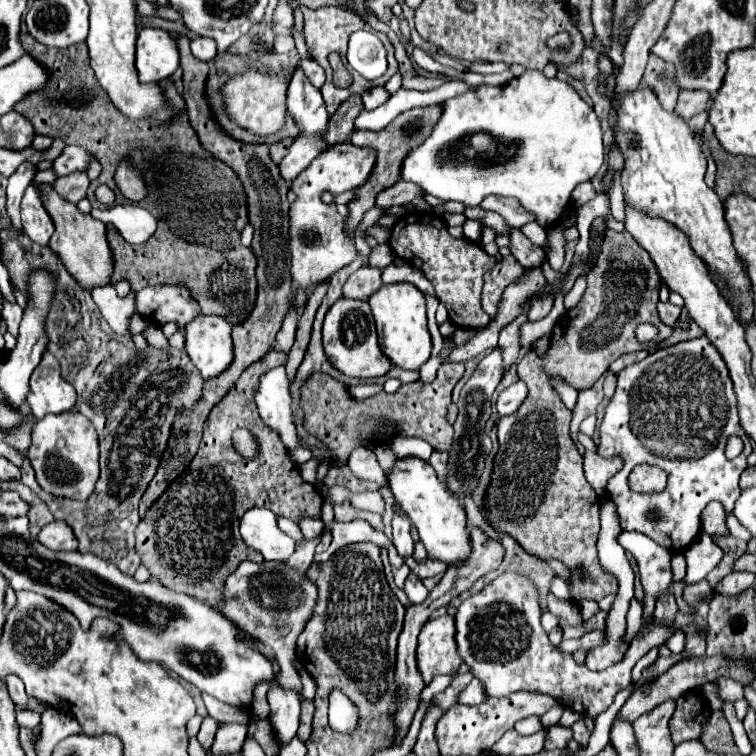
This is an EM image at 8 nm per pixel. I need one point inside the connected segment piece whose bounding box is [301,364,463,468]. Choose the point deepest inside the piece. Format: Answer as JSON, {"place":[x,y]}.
{"place":[342,423]}

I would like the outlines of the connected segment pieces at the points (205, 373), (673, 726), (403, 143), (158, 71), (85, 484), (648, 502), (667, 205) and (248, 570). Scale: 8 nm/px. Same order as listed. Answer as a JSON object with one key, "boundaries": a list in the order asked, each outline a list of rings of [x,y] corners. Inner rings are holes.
{"boundaries":[[[[199,314],[187,324],[185,350],[203,380],[217,378],[233,362],[231,324],[221,316]]],[[[689,690],[683,696],[679,696],[675,712],[669,720],[673,744],[681,744],[685,740],[701,738],[703,726],[707,724],[709,716],[711,716],[711,708],[699,692]]],[[[427,106],[427,108],[413,108],[407,112],[401,112],[389,126],[385,126],[383,130],[355,130],[351,136],[351,142],[359,148],[373,148],[377,152],[375,158],[375,168],[373,174],[369,174],[369,178],[365,180],[365,184],[361,184],[355,192],[355,200],[349,204],[349,216],[345,220],[345,236],[349,236],[351,240],[355,238],[355,230],[359,226],[359,222],[363,220],[365,212],[375,204],[375,196],[377,192],[393,186],[397,182],[399,176],[399,168],[401,168],[401,160],[405,158],[405,152],[409,152],[409,148],[415,148],[417,144],[421,144],[421,140],[425,140],[425,132],[429,132],[433,120],[437,120],[437,112],[439,106]]],[[[141,28],[137,38],[137,72],[141,82],[161,82],[179,68],[175,38],[159,28]]],[[[79,412],[49,414],[35,422],[33,442],[27,458],[35,470],[39,486],[53,494],[71,500],[87,500],[99,480],[99,440],[93,424]]],[[[705,336],[657,350],[649,354],[643,362],[631,364],[617,374],[617,388],[609,406],[605,408],[605,418],[601,422],[601,440],[597,446],[597,454],[603,458],[621,456],[623,460],[623,468],[607,482],[609,498],[617,504],[617,512],[621,512],[621,526],[625,530],[647,534],[667,550],[683,550],[697,538],[701,530],[699,516],[707,502],[719,500],[727,512],[733,510],[733,504],[741,494],[739,476],[747,468],[751,444],[739,424],[733,386],[725,362]],[[731,434],[737,434],[745,442],[743,452],[733,460],[725,456],[725,442]],[[637,464],[653,464],[663,468],[669,478],[667,488],[661,494],[631,492],[627,486],[627,476]],[[651,512],[655,512],[657,518],[649,518]]],[[[639,88],[621,96],[617,112],[619,124],[615,128],[615,138],[625,158],[625,168],[621,174],[625,204],[633,210],[645,212],[651,218],[667,220],[679,228],[703,264],[709,266],[709,270],[725,284],[723,296],[733,308],[739,310],[741,322],[751,324],[751,282],[747,270],[743,268],[743,260],[733,246],[733,234],[723,214],[723,202],[703,180],[707,158],[687,122],[675,112],[663,110],[649,88]]],[[[241,562],[239,568],[227,578],[225,582],[225,606],[219,608],[229,620],[233,620],[241,630],[249,632],[253,638],[261,640],[261,644],[267,648],[267,652],[273,650],[277,664],[279,664],[279,684],[287,690],[295,690],[301,698],[301,724],[297,738],[301,742],[309,740],[311,734],[311,720],[313,720],[313,700],[303,698],[303,684],[299,680],[297,670],[293,670],[295,656],[295,642],[297,636],[303,632],[313,604],[317,598],[317,588],[311,586],[311,582],[299,574],[297,570],[289,568],[287,564],[273,564],[273,562]]]]}

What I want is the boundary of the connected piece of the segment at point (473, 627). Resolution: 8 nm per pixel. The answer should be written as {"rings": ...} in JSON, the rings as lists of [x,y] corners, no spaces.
{"rings":[[[515,572],[501,574],[481,592],[461,602],[455,614],[457,646],[463,662],[471,668],[471,674],[485,682],[487,696],[507,696],[517,690],[533,690],[559,698],[565,708],[571,708],[581,716],[597,718],[611,706],[615,694],[631,684],[631,670],[635,662],[653,646],[663,644],[669,636],[669,628],[649,626],[631,640],[621,662],[603,672],[593,672],[579,666],[571,654],[557,652],[555,646],[549,644],[539,618],[541,608],[531,580]]]}

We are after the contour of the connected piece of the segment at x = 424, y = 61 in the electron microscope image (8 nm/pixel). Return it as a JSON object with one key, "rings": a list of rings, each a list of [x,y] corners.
{"rings":[[[420,48],[414,49],[412,58],[416,62],[416,64],[420,68],[422,68],[422,70],[430,73],[444,74],[445,67],[432,59],[426,52],[424,52]]]}

